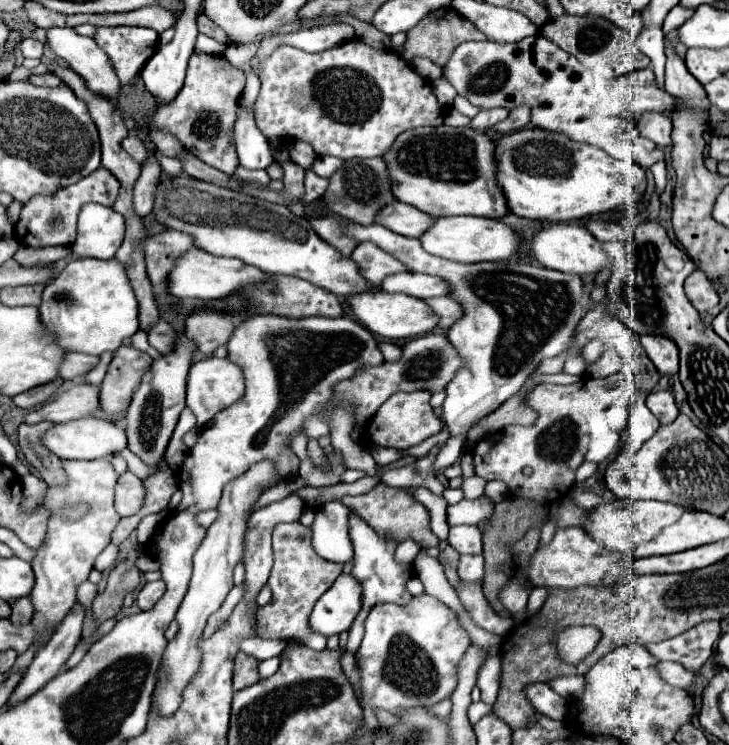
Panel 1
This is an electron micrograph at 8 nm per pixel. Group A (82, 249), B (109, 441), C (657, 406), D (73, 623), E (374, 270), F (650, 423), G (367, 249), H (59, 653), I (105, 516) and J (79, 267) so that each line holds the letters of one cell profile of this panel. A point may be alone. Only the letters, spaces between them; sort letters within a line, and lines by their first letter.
A
B
C
D H
E G
F
I
J

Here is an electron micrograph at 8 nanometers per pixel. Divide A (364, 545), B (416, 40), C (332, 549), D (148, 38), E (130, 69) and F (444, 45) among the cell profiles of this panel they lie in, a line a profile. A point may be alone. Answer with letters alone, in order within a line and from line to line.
A
B F
C
D E

